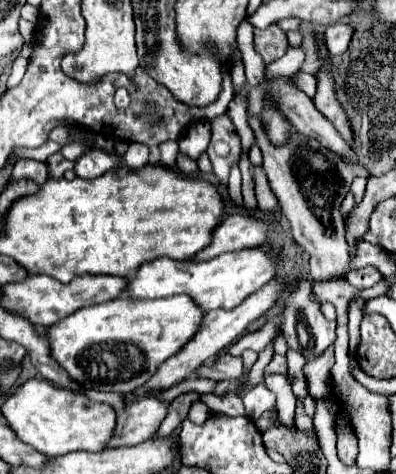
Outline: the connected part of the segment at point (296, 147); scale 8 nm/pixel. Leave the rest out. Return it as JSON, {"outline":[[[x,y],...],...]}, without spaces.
{"outline":[[[248,114],[248,124],[254,130],[256,144],[262,150],[262,168],[268,176],[270,188],[292,226],[292,236],[310,254],[310,278],[314,282],[346,278],[350,272],[350,256],[348,244],[344,242],[344,220],[340,216],[340,206],[350,190],[352,178],[369,178],[370,172],[362,164],[348,162],[340,154],[322,146],[316,138],[310,138],[296,128],[290,128],[288,140],[276,146],[270,142],[268,130],[264,128],[260,116]]]}

